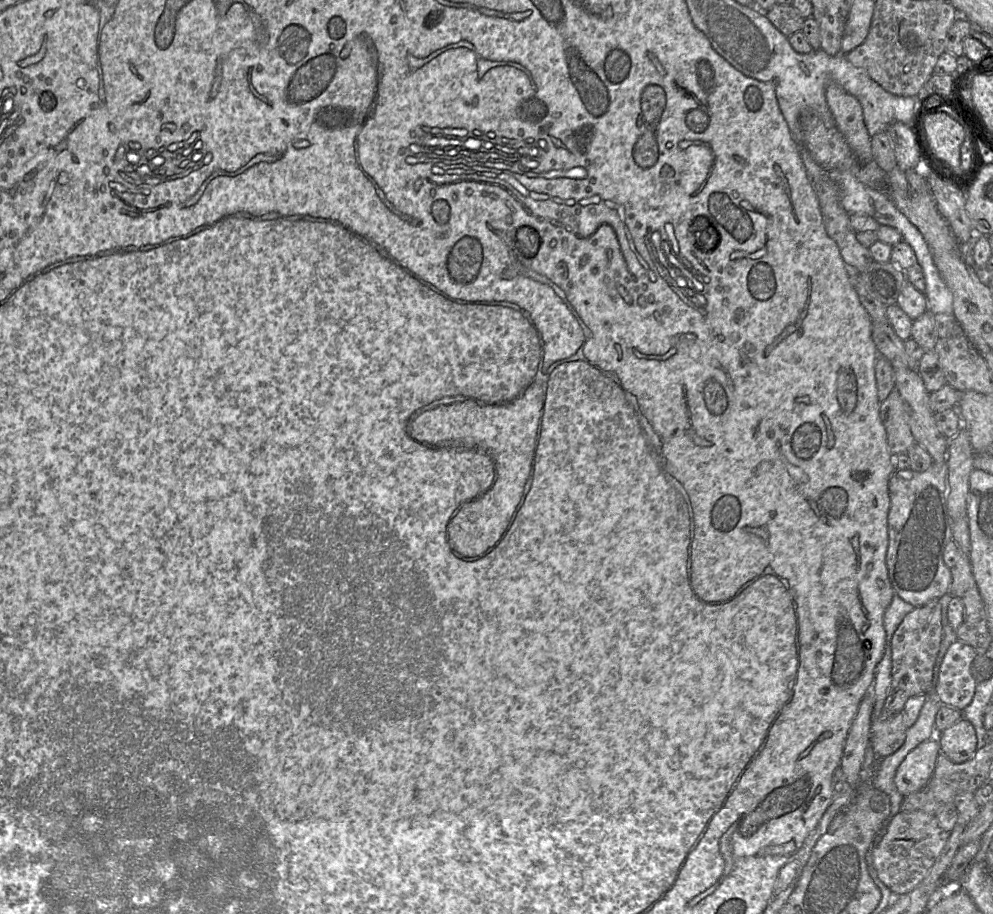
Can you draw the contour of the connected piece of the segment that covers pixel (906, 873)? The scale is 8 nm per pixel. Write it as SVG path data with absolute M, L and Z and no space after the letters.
M900 811L889 822L885 835L872 846L878 878L897 896L911 892L925 879L945 848L949 835L939 826L934 814Z

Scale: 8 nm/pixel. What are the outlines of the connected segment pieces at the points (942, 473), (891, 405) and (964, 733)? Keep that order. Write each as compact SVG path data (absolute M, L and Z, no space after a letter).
M933 462L931 467L924 472L917 472L912 469L896 469L889 479L888 487L890 495L890 509L888 513L888 548L886 553L886 565L888 570L888 576L895 593L905 602L912 604L915 608L925 605L930 601L938 600L950 591L952 575L950 569L947 567L943 559L945 546L950 540L953 539L954 523L954 521L951 519L949 515L947 507L947 476L947 462Z
M895 387L880 403L880 417L886 429L890 452L906 453L916 442L909 426L908 406Z
M965 718L936 734L941 754L954 763L970 760L977 752L977 736L973 725Z

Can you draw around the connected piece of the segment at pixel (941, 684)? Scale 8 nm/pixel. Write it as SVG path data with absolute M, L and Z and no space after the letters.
M960 640L948 648L935 687L935 694L942 704L963 711L972 702L977 683L971 665L976 655L973 647Z

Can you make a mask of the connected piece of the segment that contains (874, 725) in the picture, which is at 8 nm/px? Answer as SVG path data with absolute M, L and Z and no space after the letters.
M902 712L889 718L876 718L871 723L870 744L879 758L895 753L905 742L908 728Z

